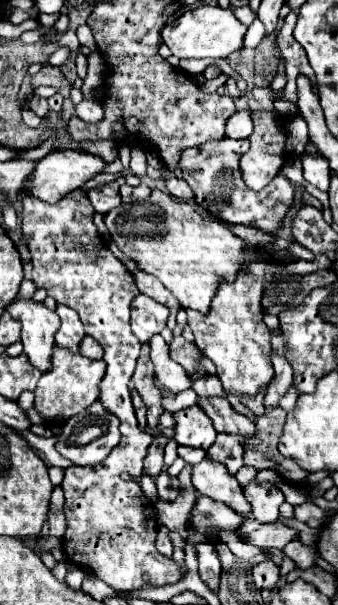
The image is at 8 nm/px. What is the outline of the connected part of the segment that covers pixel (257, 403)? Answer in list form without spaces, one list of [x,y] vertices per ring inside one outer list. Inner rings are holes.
[[[259,392],[259,396],[251,396],[251,400],[247,400],[247,396],[243,396],[243,404],[255,414],[255,416],[261,416],[263,412],[265,412],[265,408],[263,408],[263,396],[265,396],[265,392]]]

